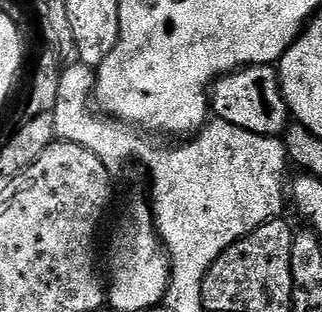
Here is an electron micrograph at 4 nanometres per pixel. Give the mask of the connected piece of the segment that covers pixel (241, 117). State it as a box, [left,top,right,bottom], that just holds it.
[209,65,291,138]

